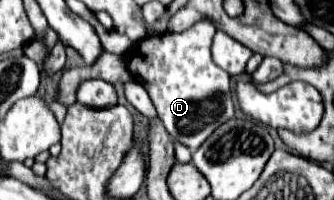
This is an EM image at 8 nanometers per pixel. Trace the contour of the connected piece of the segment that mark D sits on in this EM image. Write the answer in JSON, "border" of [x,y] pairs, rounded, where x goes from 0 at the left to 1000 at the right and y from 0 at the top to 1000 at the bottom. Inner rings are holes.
{"border":[[[596,105],[548,165],[482,165],[470,185],[434,185],[392,225],[368,275],[386,365],[446,465],[452,515],[470,545],[506,675],[590,755],[596,725],[674,605],[698,585],[698,475],[686,375],[656,345],[632,295],[632,205],[644,175],[632,105]]]}

